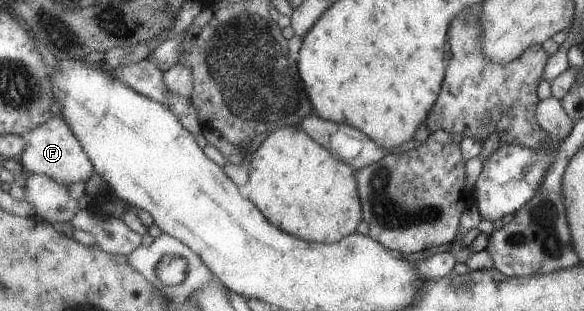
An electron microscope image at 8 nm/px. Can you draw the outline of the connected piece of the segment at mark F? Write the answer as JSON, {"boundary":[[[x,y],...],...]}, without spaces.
{"boundary":[[[61,115],[49,118],[27,135],[27,149],[22,153],[20,163],[33,174],[51,176],[66,186],[73,185],[77,181],[87,183],[96,172],[96,167],[72,127],[60,118]]]}

